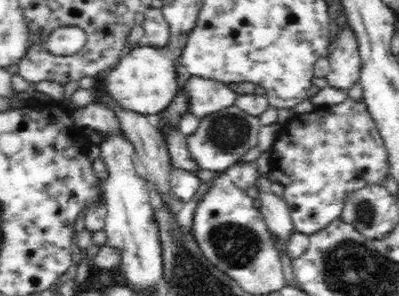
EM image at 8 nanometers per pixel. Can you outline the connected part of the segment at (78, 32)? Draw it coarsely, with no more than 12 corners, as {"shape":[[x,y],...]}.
{"shape":[[60,26],[47,38],[56,56],[79,54],[87,44],[87,31]]}

